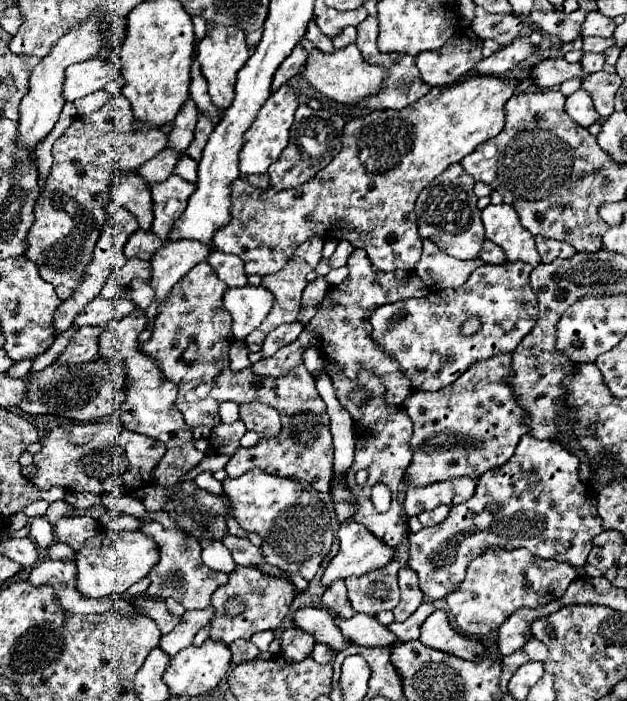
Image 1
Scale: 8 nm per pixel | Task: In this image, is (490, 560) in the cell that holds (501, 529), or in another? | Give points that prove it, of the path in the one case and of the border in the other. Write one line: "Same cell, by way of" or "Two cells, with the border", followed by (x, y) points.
Two cells, with the border (448, 595), (450, 592), (453, 593), (465, 580), (469, 563), (490, 548), (506, 550), (525, 548), (537, 557), (549, 559)

